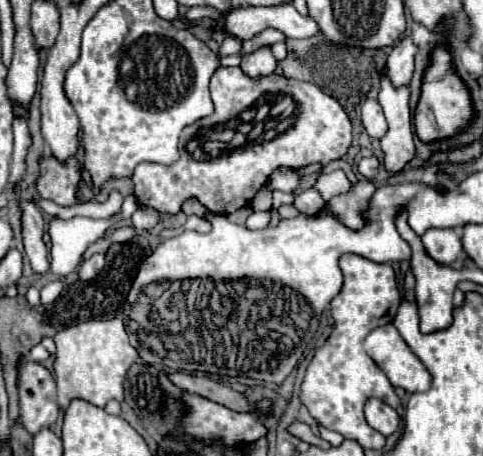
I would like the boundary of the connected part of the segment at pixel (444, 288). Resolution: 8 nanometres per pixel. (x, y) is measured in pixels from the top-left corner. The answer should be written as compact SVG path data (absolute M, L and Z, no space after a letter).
M399 210L399 214L395 216L395 226L397 226L397 232L401 234L401 238L407 240L407 244L413 250L411 270L413 270L413 276L415 276L415 300L417 300L419 316L421 316L421 330L425 334L435 332L435 330L443 330L453 322L453 316L451 316L451 312L453 312L453 290L455 290L457 282L463 280L465 272L463 270L453 270L451 266L445 266L445 264L439 264L427 254L427 250L421 242L421 236L417 236L411 230L411 226L407 224L407 210Z

